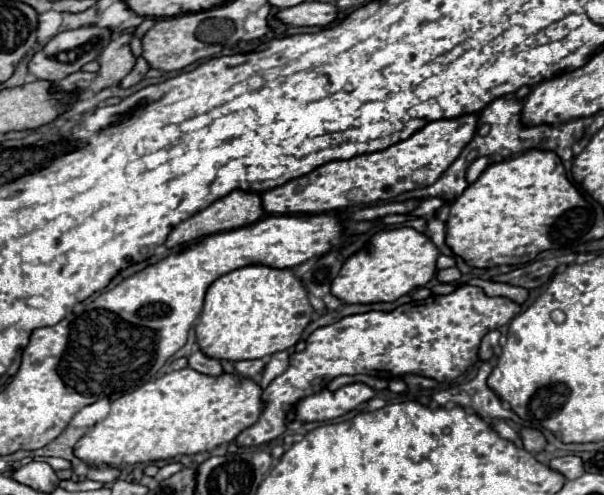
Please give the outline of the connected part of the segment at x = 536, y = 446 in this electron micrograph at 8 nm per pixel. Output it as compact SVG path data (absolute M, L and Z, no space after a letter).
M523 426L523 428L519 428L519 436L523 440L525 450L529 450L529 452L541 452L547 446L545 436L539 430L535 430L535 428L525 428Z

